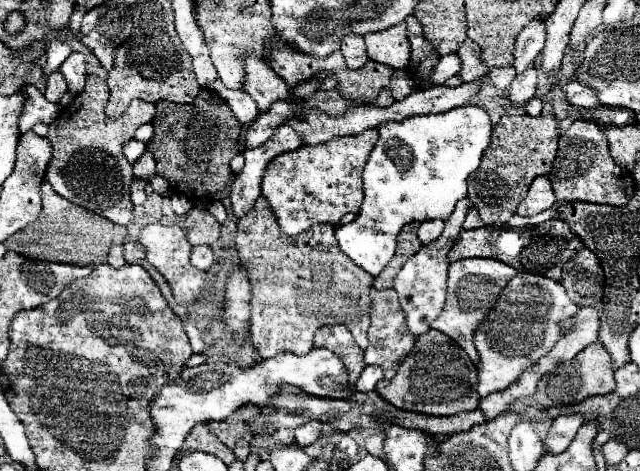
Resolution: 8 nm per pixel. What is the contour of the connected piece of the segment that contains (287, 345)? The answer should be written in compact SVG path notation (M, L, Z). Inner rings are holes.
M264 197L256 201L256 205L238 219L238 235L236 235L236 249L240 261L250 277L252 287L252 343L262 359L274 357L280 351L292 351L296 355L304 355L306 347L312 347L314 331L324 325L346 325L354 341L366 349L368 347L368 325L370 325L370 289L374 277L368 275L364 269L354 265L346 253L340 251L340 245L334 237L334 227L328 223L320 223L310 227L300 235L284 235L270 211L270 205Z

